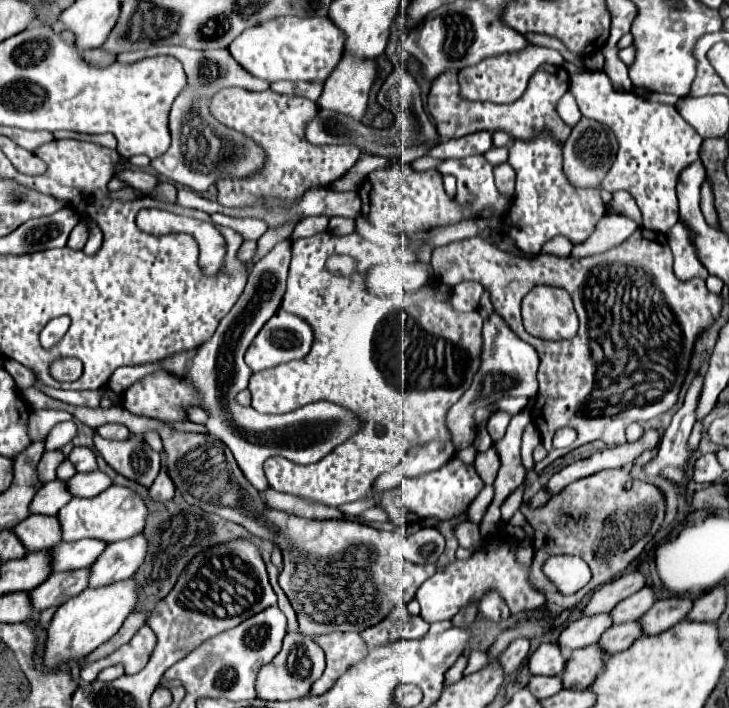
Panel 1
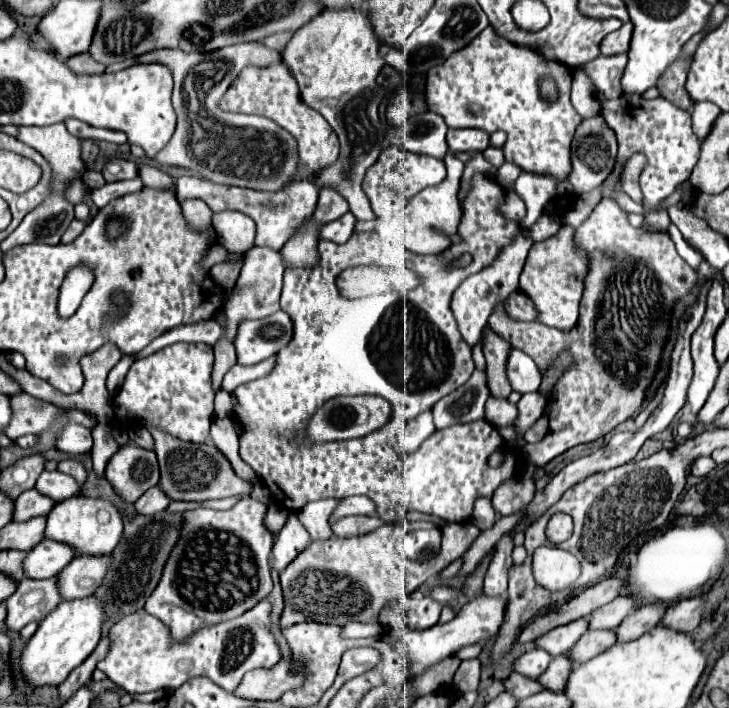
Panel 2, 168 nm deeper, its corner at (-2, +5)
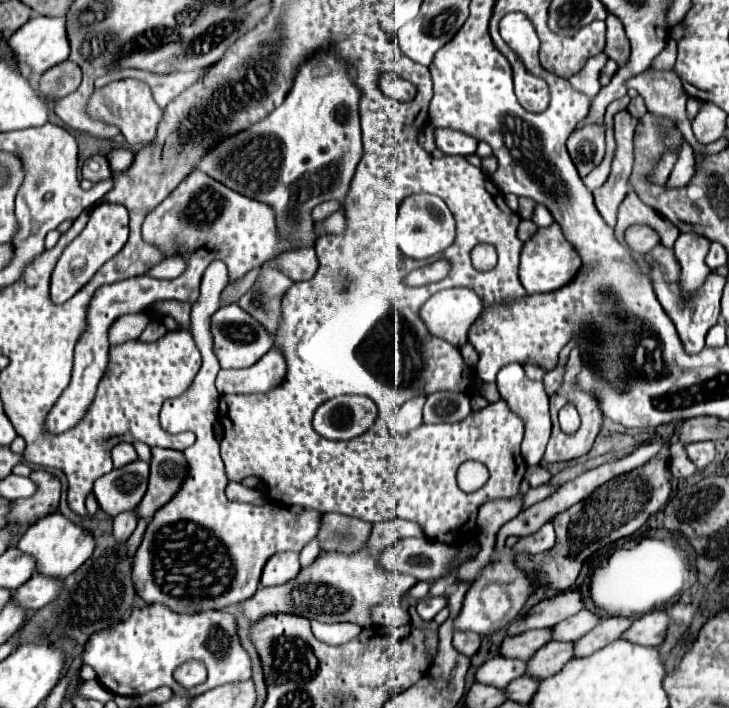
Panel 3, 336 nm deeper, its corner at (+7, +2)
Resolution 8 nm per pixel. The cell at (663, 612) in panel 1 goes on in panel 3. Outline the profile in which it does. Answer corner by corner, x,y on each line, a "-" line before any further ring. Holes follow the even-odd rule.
608,617
602,619
598,623
598,627
594,627
594,631
582,635
582,639
574,641
574,657
588,657
594,651
602,649
604,645
612,643
614,639
620,639
620,635
626,631
626,627
630,627
632,619
624,619
624,617

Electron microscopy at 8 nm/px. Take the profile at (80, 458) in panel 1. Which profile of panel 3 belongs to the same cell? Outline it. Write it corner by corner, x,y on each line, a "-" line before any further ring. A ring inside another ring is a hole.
42,469
32,471
30,479
36,483
38,491
30,499
10,501
8,525
32,525
58,509
60,481

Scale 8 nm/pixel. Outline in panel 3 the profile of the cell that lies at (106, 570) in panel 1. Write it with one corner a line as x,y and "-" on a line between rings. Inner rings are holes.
32,575
22,587
18,587
16,593
12,593
12,599
20,603
26,611
36,611
44,607
46,603
52,603
62,589
60,579
44,577
44,575

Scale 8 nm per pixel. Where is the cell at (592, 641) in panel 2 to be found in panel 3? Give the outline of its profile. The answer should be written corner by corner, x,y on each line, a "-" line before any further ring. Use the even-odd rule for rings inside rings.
550,641
538,655
532,655
526,661
526,675
542,681
546,677
552,677
554,671
558,673
564,663
572,659
572,643
560,643
560,641

